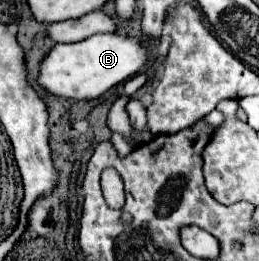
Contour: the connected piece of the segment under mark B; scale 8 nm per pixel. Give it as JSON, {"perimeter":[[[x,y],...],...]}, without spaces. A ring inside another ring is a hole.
{"perimeter":[[[97,33],[85,41],[55,45],[41,63],[39,83],[53,95],[67,99],[95,99],[111,87],[137,75],[149,61],[149,47],[141,37]]]}

